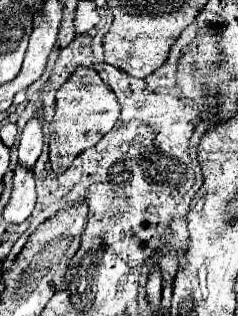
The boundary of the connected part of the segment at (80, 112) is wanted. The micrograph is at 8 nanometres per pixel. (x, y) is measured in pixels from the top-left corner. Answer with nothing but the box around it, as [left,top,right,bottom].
[50,66,120,174]

